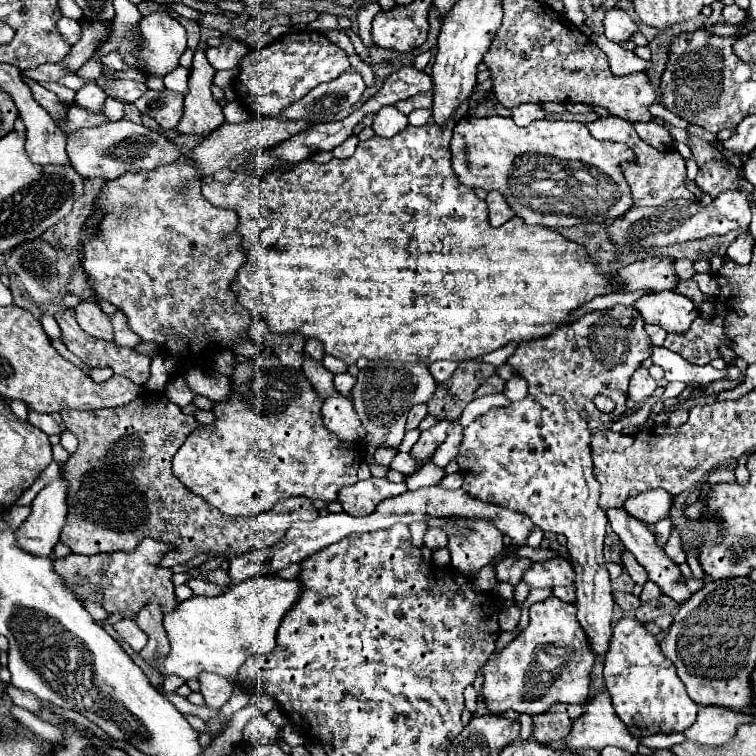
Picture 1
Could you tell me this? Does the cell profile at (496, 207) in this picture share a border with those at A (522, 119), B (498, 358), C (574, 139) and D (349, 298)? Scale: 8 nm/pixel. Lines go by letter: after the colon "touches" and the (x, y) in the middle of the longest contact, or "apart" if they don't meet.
A: apart
B: apart
C: touches (504, 199)
D: touches (488, 217)

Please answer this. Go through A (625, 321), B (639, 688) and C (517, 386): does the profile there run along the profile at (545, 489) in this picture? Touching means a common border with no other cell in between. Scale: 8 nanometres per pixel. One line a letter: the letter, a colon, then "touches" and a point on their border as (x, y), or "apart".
A: touches (568, 403)
B: touches (609, 642)
C: touches (519, 399)

